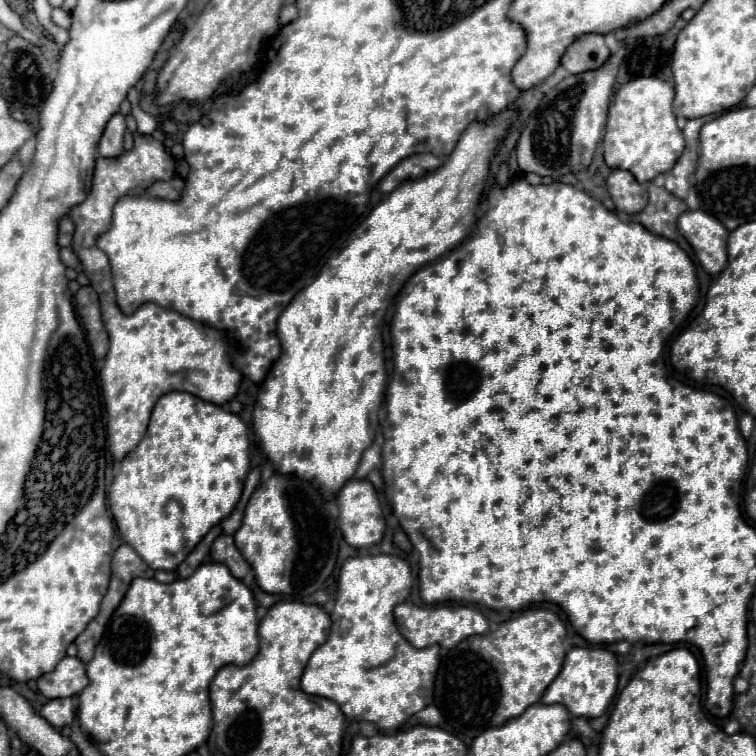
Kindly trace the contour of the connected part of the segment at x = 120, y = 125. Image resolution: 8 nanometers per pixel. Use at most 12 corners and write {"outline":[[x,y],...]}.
{"outline":[[114,113],[104,127],[96,153],[118,157],[126,131],[124,115]]}

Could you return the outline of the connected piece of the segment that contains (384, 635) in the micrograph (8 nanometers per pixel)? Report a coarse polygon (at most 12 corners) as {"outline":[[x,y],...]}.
{"outline":[[396,555],[340,569],[302,691],[400,729],[433,700],[438,645],[394,625]]}

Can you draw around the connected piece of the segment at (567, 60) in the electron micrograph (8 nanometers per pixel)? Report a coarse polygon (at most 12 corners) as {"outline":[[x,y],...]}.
{"outline":[[602,35],[578,37],[560,65],[576,75],[610,57]]}

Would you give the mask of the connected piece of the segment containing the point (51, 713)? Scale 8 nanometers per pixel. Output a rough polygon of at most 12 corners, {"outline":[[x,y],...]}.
{"outline":[[52,699],[40,715],[56,729],[74,721],[74,701]]}

